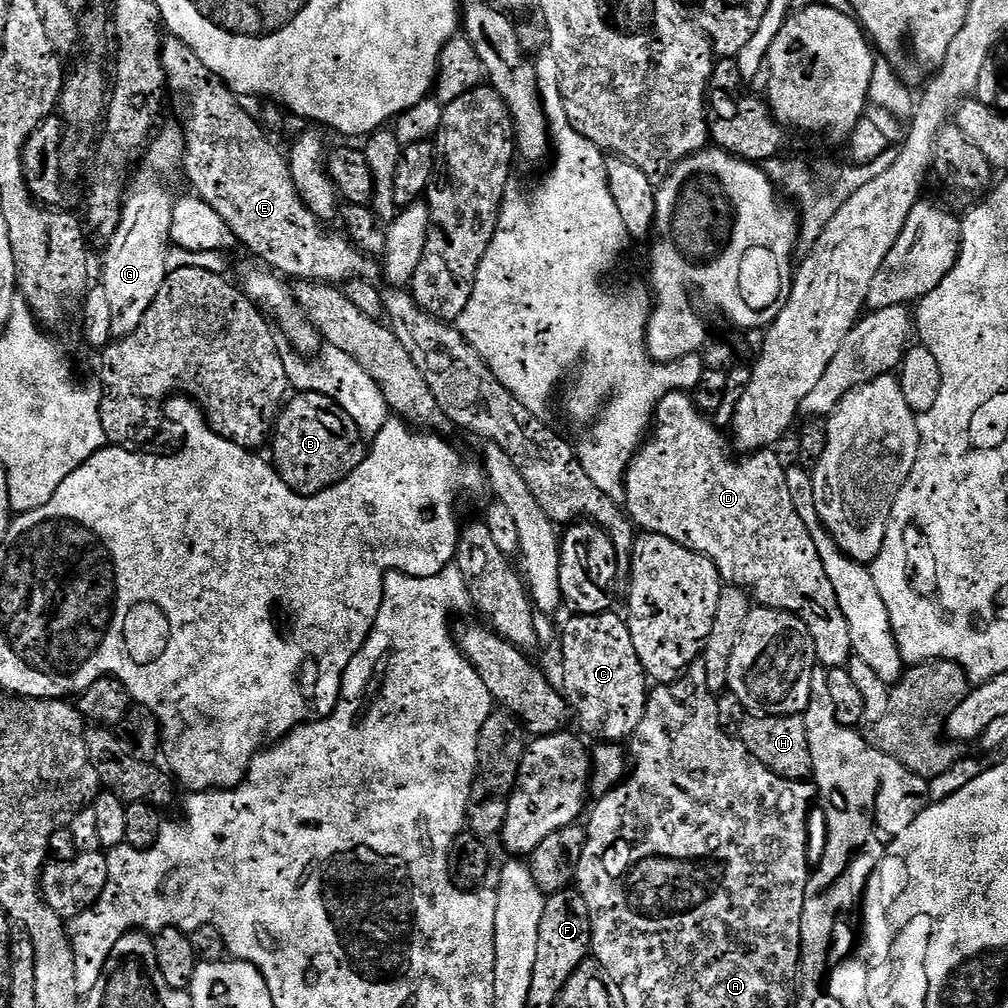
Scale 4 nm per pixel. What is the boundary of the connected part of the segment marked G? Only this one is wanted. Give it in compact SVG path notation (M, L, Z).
M170 122L162 128L149 141L143 153L131 192L124 201L120 224L107 243L109 246L100 284L109 297L113 339L129 336L138 328L170 271L168 260L172 249L173 206L176 200L168 190L167 180L183 165L185 140L183 127L178 122Z

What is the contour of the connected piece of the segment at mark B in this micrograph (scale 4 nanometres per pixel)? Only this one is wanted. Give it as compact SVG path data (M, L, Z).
M299 391L280 409L270 436L271 448L270 460L282 482L307 497L345 480L362 466L370 451L364 433L338 402L320 393Z

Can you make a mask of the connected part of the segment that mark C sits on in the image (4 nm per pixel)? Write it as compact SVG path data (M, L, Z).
M616 610L595 612L589 616L573 615L573 620L564 624L564 637L560 640L560 652L564 655L564 684L562 691L570 705L571 711L580 719L580 724L600 742L624 742L637 730L638 722L646 714L650 677L645 672L638 654L634 650L632 635L628 629L627 619Z

